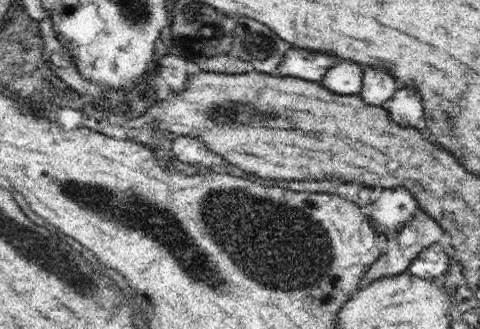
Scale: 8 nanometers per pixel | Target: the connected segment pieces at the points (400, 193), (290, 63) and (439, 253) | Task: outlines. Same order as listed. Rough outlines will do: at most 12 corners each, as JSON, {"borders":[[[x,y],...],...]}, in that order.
{"borders":[[[403,186],[379,189],[372,218],[379,232],[394,233],[418,210]],[[290,48],[278,68],[282,77],[318,82],[336,56]],[[438,243],[428,245],[408,266],[423,278],[444,276],[451,257]]]}

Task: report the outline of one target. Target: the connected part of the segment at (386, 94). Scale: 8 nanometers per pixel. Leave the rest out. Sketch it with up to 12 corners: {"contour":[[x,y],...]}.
{"contour":[[364,68],[359,95],[385,105],[398,86],[384,68]]}

